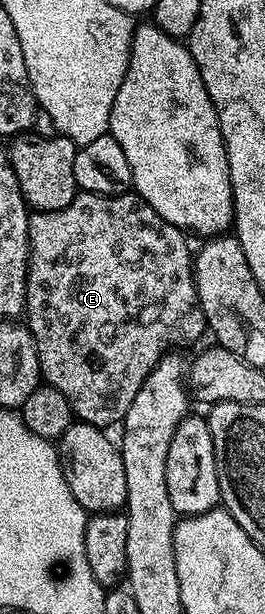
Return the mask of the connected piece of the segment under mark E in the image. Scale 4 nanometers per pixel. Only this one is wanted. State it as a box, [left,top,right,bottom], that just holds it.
[24,192,206,428]

